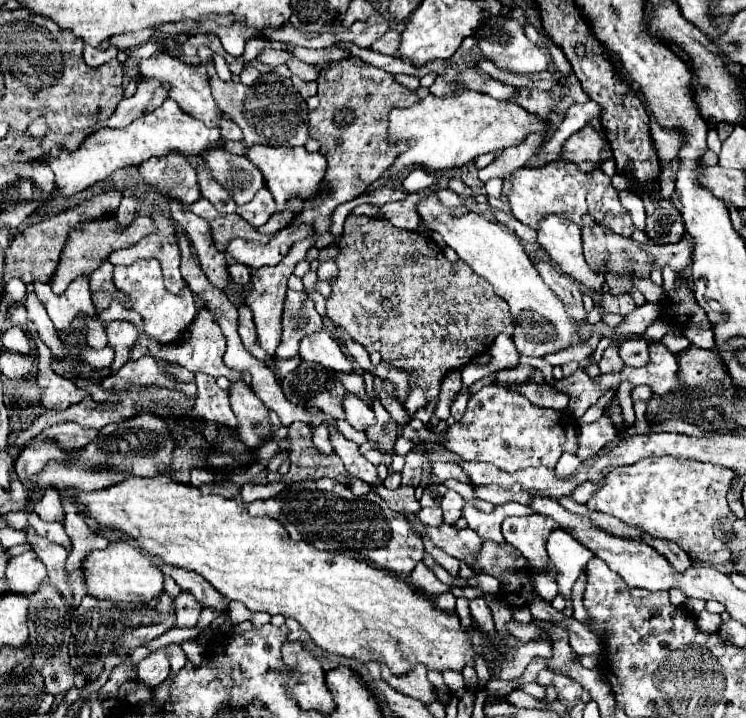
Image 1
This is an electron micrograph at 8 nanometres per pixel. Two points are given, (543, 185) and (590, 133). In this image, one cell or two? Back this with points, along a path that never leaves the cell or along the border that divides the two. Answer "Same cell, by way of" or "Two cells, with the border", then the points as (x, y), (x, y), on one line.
Two cells, with the border (559, 158), (570, 163), (570, 165), (577, 166), (581, 172), (592, 172), (595, 168), (600, 168)

